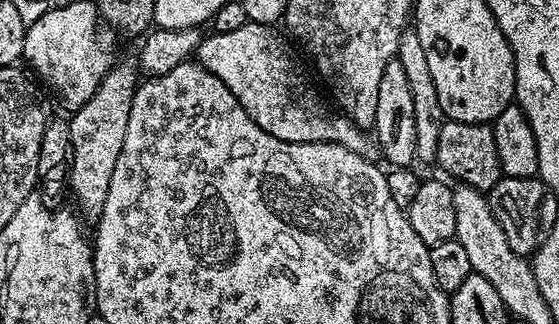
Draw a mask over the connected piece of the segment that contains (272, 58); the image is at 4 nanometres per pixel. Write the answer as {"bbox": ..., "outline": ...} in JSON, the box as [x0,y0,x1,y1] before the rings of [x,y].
{"bbox":[196,20,350,146],"outline":[[[247,20],[244,28],[232,32],[210,32],[198,46],[196,61],[216,80],[220,80],[236,96],[236,100],[276,140],[285,142],[335,142],[350,146],[349,125],[342,126],[341,113],[318,106],[318,98],[306,83],[306,74],[286,47],[287,39],[277,34],[273,25]]]}

